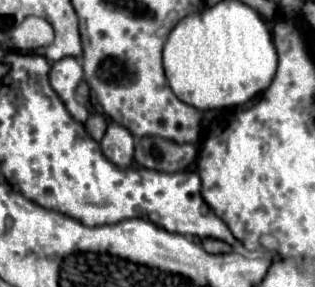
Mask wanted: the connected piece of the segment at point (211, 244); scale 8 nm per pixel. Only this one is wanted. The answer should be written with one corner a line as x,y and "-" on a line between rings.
210,237
202,239
202,247
204,247
206,251
210,251
210,253
230,253
230,251
232,251
232,247
230,247
228,243
218,241
218,239
210,239

